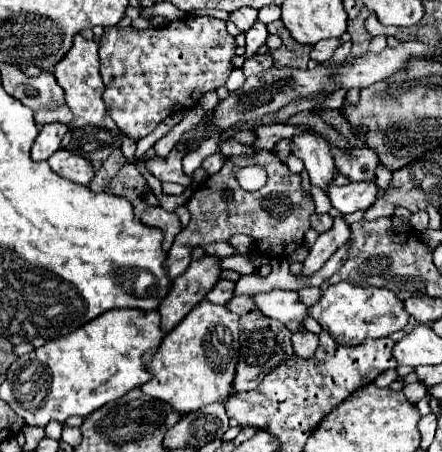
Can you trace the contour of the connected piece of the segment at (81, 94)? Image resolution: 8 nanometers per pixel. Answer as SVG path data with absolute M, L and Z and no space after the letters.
M76 35L74 45L68 51L68 57L64 57L64 61L60 61L60 65L56 65L54 69L54 77L58 85L64 89L66 103L74 113L72 121L68 123L68 133L64 135L62 147L92 163L102 163L104 159L108 159L112 149L122 145L122 133L112 121L112 117L106 113L106 107L102 103L104 83L98 67L100 67L98 45L94 41L86 41L80 35Z

